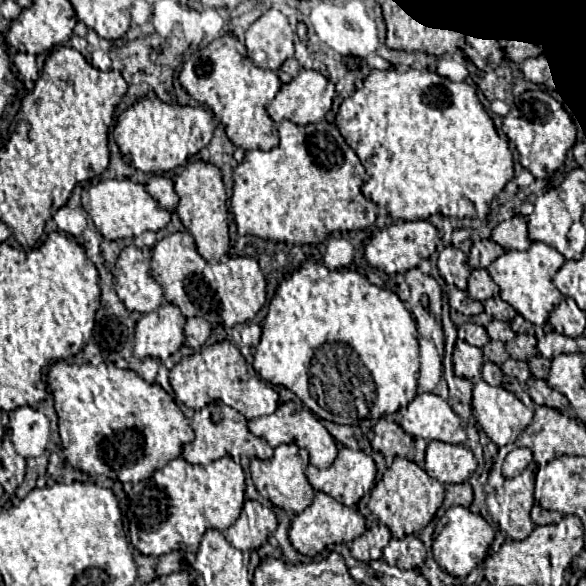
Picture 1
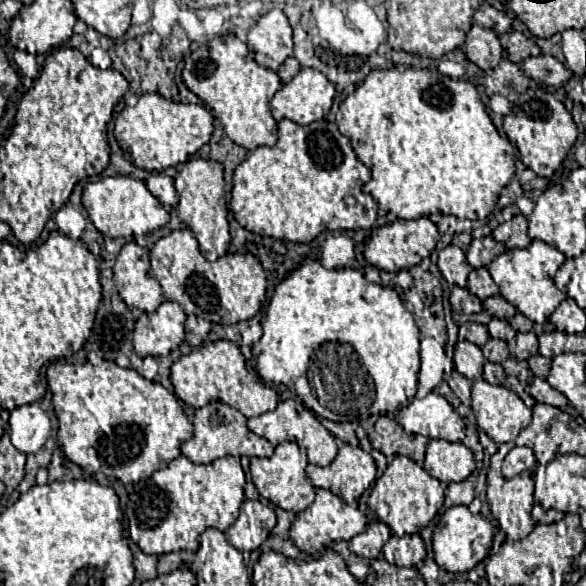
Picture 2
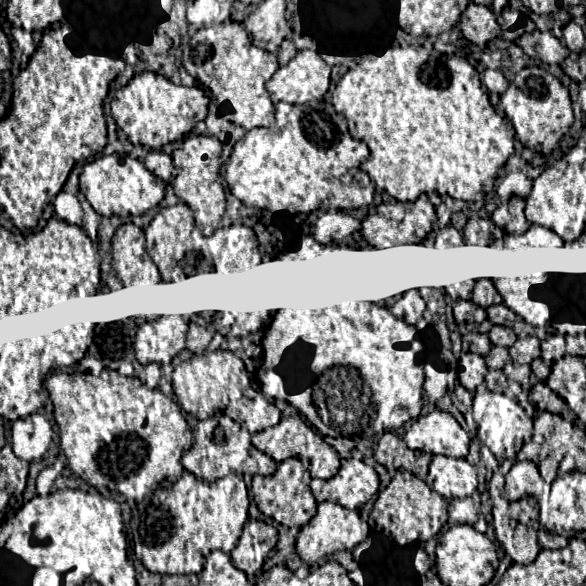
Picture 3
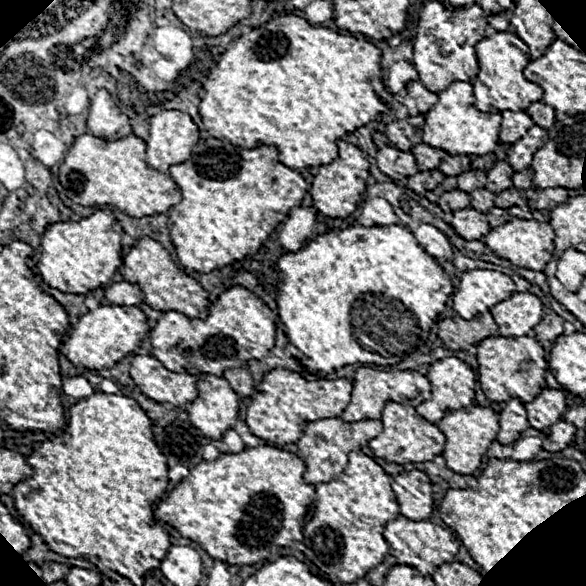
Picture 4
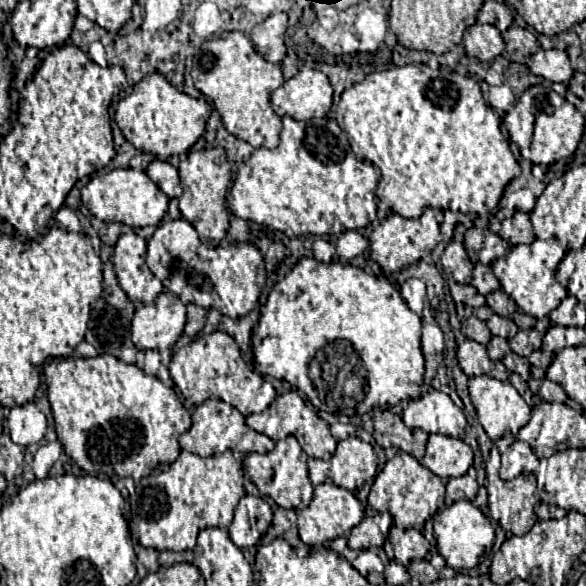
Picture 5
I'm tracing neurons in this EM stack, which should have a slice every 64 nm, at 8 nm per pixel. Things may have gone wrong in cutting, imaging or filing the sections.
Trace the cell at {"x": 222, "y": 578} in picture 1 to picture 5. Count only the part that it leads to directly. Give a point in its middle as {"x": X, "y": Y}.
{"x": 226, "y": 572}

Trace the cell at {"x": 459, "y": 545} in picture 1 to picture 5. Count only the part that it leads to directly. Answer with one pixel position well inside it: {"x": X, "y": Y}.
{"x": 465, "y": 537}

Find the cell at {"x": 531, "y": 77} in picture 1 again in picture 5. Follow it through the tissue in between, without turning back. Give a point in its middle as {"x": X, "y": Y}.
{"x": 555, "y": 65}

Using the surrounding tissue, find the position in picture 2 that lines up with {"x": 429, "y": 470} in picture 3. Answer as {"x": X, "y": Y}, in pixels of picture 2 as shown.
{"x": 426, "y": 453}

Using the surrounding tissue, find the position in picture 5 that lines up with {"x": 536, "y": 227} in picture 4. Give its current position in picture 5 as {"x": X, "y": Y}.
{"x": 519, "y": 405}

